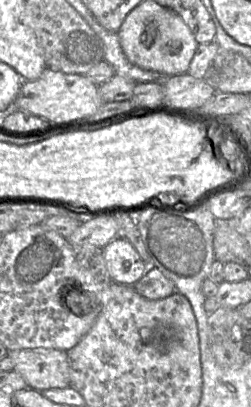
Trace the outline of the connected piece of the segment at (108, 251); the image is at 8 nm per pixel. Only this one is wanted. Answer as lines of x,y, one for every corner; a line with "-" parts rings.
116,237
103,251
112,282
133,286
144,276
144,262
126,238

